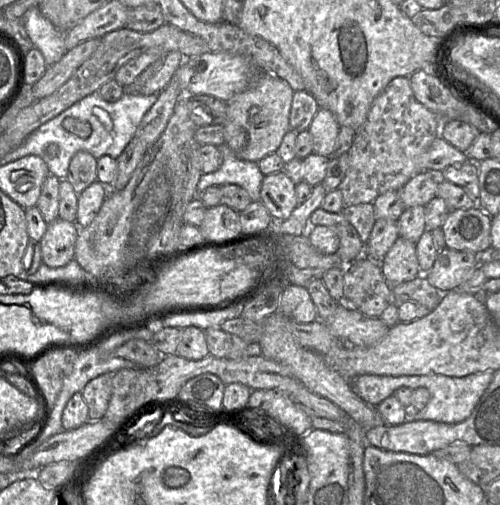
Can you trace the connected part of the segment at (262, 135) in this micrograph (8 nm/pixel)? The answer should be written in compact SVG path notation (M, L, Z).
M262 74L246 90L227 101L224 128L225 144L242 159L258 162L279 148L289 129L289 116L294 90L272 74Z

